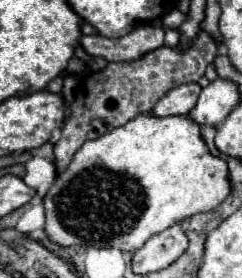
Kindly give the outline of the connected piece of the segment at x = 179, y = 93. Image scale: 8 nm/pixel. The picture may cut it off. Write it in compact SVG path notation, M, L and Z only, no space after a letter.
M198 84L176 86L176 88L172 88L172 92L168 92L164 98L160 98L156 102L156 106L150 110L150 114L158 116L158 118L184 116L184 114L188 114L194 108L200 90L202 88Z

